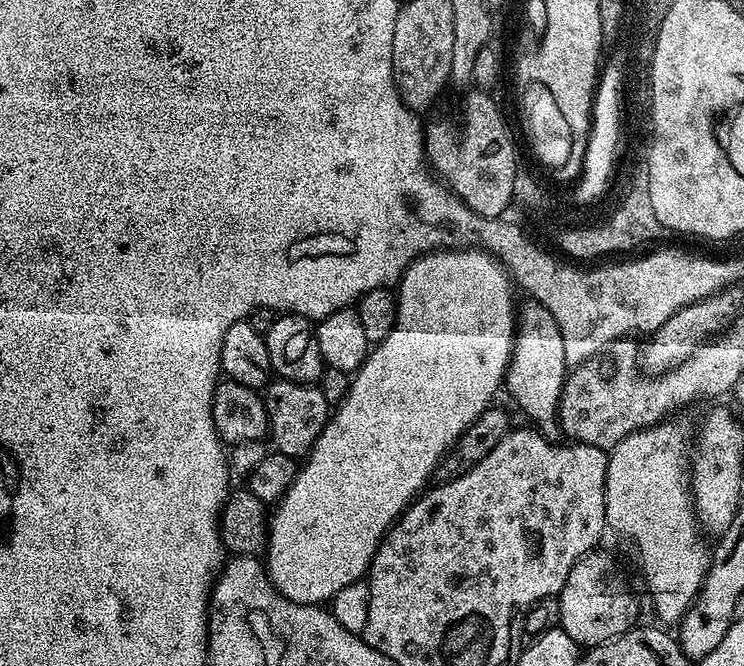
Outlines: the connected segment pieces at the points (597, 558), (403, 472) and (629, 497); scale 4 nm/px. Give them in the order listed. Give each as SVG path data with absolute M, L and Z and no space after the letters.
M600 551L588 552L574 562L574 570L570 570L570 578L566 578L566 586L562 586L558 597L559 627L584 650L610 642L637 627L636 615L640 612L640 604L615 558Z
M465 246L455 250L428 252L419 256L405 271L398 281L396 297L396 321L390 334L379 341L369 351L363 366L351 377L348 392L339 404L335 405L330 419L315 446L306 459L299 465L294 482L284 491L284 499L275 505L268 526L268 547L266 549L266 567L272 578L272 585L279 590L287 600L295 604L319 604L331 601L346 586L364 580L376 551L384 543L388 529L404 515L405 508L417 499L429 487L428 479L437 475L441 460L455 448L460 436L488 408L493 407L496 391L501 391L508 375L508 364L512 360L512 347L516 341L516 321L518 319L518 304L512 301L513 281L510 279L503 264L487 252Z
M661 422L643 428L637 432L632 432L622 442L618 442L616 447L608 452L608 469L606 470L606 486L604 487L604 518L609 529L612 528L624 540L629 540L633 544L632 552L636 555L636 564L640 567L640 572L644 575L644 584L648 587L648 592L652 595L652 604L656 607L658 615L664 617L665 625L675 625L688 613L688 607L696 601L696 596L700 592L700 587L704 585L704 579L708 573L710 563L710 548L704 545L705 537L702 535L702 525L700 518L696 514L696 505L692 499L692 470L690 467L690 436L688 440L688 428L684 424L672 424L676 422Z

